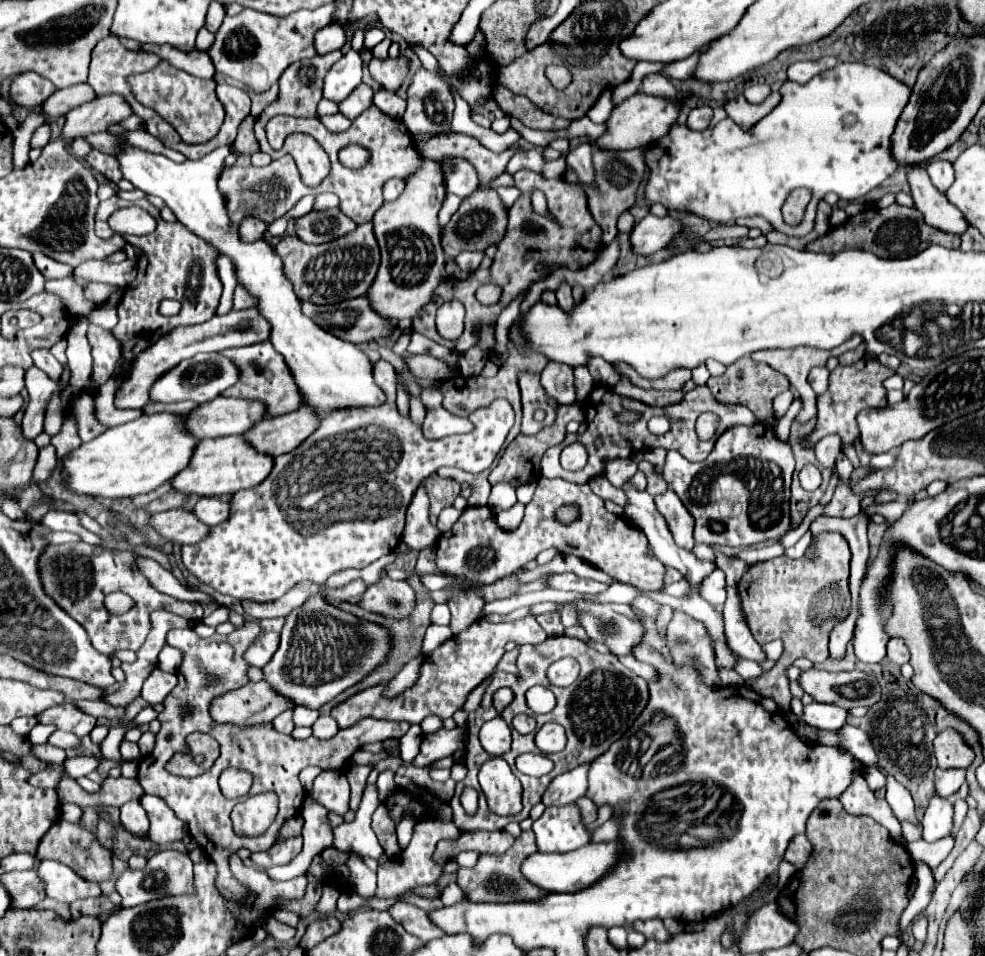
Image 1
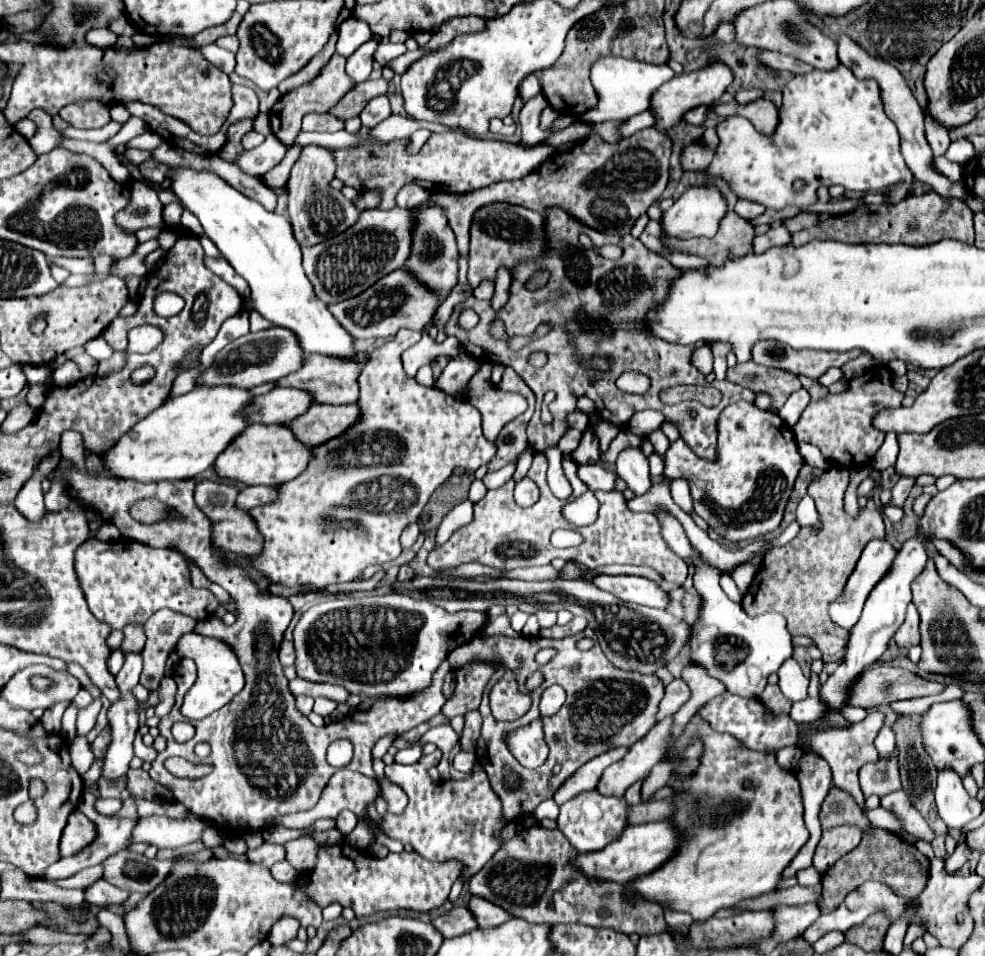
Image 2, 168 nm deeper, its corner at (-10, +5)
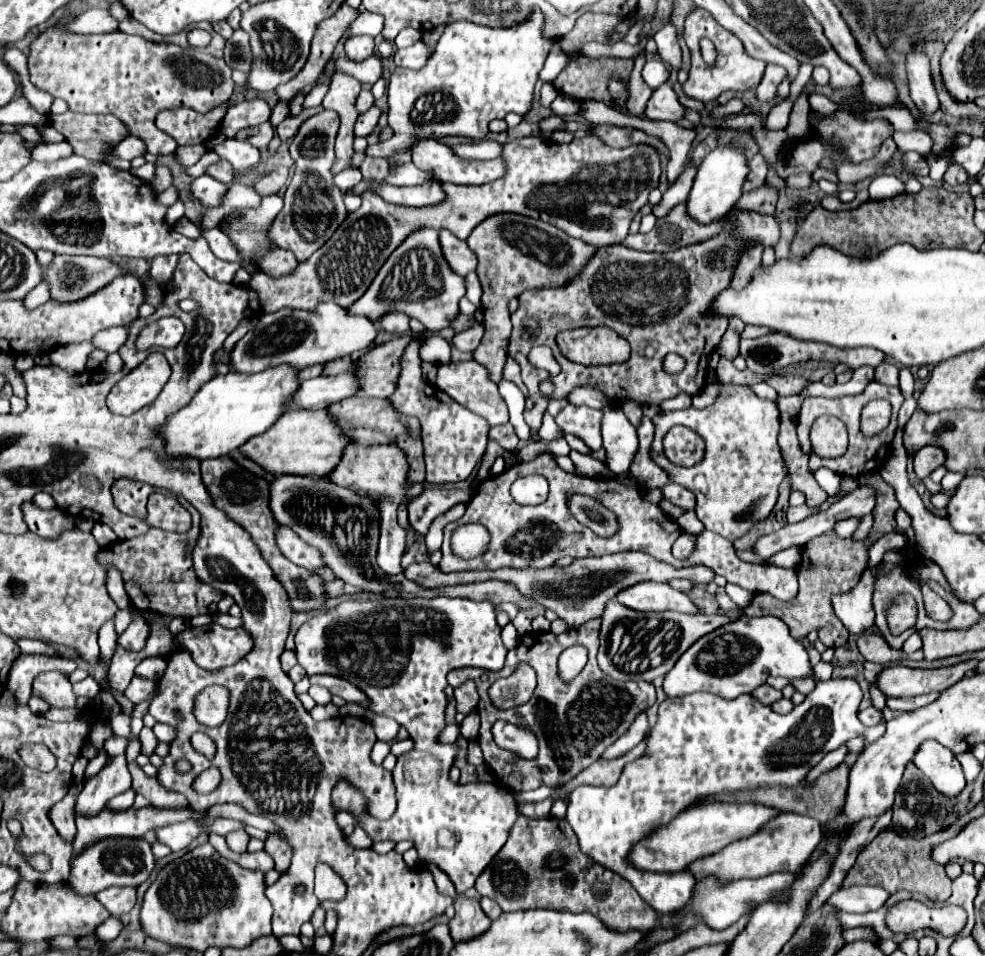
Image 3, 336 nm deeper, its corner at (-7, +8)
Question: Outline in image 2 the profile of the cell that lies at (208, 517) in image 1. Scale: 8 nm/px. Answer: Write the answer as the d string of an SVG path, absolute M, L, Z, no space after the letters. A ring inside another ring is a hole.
M251 486L251 488L243 488L239 494L237 494L237 508L247 512L251 510L253 506L259 506L259 504L267 504L275 498L275 488L271 486Z

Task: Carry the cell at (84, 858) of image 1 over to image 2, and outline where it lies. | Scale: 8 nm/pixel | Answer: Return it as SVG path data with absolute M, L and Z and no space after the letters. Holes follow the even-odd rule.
M71 812L59 844L61 856L73 856L75 852L81 852L87 848L87 844L91 844L91 840L95 840L95 824L91 824L83 812Z

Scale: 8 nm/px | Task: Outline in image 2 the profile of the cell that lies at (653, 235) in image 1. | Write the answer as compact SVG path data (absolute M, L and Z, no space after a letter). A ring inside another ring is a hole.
M713 186L689 188L675 204L663 212L661 228L669 238L715 236L717 224L725 214L725 200Z

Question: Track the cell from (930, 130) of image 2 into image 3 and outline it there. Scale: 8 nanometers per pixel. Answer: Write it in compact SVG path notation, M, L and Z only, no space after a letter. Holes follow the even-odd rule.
M908 53L906 71L908 71L908 81L910 81L910 95L916 107L924 115L938 111L938 95L934 89L928 57L924 57L924 53Z

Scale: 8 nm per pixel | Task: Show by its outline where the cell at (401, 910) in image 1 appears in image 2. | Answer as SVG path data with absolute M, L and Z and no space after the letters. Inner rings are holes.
M453 906L447 914L441 914L439 918L433 918L433 926L445 936L445 938L453 938L453 936L461 936L465 932L471 932L473 928L477 928L471 912L465 906Z

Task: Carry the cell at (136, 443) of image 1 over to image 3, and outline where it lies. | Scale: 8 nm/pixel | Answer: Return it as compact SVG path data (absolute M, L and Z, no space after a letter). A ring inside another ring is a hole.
M278 365L254 375L228 371L226 375L218 375L204 383L202 389L192 397L190 405L170 415L164 427L158 429L158 433L162 433L168 441L166 453L172 457L188 455L200 461L222 457L244 445L250 437L268 431L284 415L290 399L300 387L298 373L300 369L292 365Z

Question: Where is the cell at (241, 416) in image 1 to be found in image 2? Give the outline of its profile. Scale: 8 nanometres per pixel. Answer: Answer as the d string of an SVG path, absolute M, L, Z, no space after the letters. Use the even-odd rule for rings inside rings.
M273 388L263 396L255 396L255 404L247 408L247 416L251 416L253 424L287 424L301 416L311 404L313 398L303 390Z

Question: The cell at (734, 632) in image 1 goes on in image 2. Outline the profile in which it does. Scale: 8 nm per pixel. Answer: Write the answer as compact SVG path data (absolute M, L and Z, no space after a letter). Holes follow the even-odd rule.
M787 658L779 668L779 688L792 702L807 698L809 680L803 676L799 664L793 658Z

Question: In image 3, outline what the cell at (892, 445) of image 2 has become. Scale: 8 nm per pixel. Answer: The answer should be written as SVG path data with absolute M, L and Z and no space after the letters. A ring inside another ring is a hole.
M913 397L905 399L903 402L899 414L898 414L898 425L904 427L914 411L917 409L917 400Z

